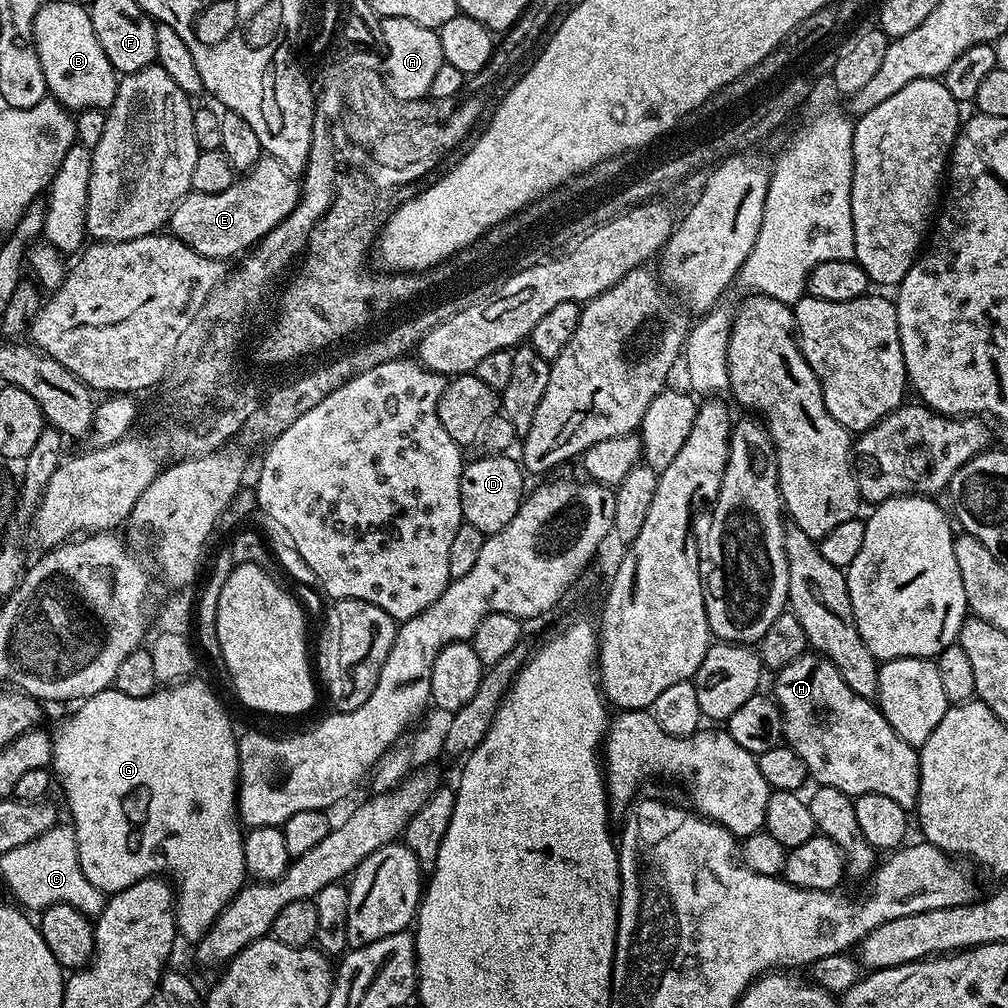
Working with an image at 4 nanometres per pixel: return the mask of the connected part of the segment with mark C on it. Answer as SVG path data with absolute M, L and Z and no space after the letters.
M60 822L46 832L22 844L24 848L24 876L36 876L36 900L40 900L40 912L50 905L66 904L74 906L89 918L99 916L104 908L105 893L85 875L78 862L75 832L70 824Z

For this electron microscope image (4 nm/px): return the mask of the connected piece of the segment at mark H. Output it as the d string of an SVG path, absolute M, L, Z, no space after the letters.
M808 650L777 671L774 678L774 699L784 717L783 739L796 751L798 758L802 758L809 777L817 780L817 785L842 790L853 798L862 794L882 794L886 798L894 798L894 802L905 810L915 809L920 793L919 751L894 734L890 722L886 722L879 707L869 697L854 694L854 690L846 686L834 662Z

